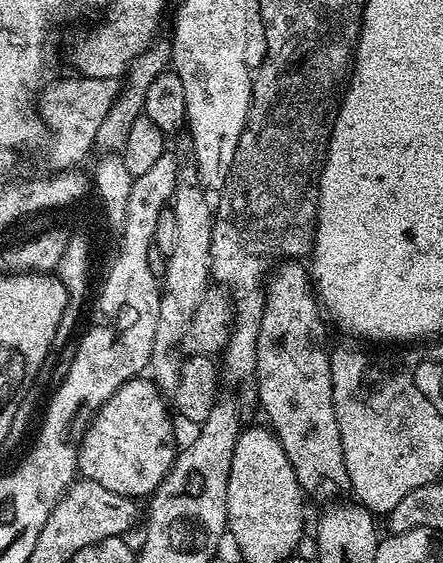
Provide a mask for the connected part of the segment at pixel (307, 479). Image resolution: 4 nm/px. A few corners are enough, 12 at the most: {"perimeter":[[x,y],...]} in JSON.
{"perimeter":[[310,272],[264,288],[257,399],[302,492],[348,484]]}

